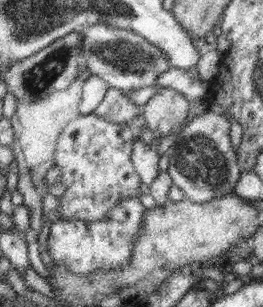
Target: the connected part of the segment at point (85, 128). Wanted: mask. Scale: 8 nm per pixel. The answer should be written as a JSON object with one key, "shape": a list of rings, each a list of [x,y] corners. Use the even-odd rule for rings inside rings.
{"shape":[[[93,113],[80,114],[67,124],[57,140],[53,158],[54,165],[59,168],[61,182],[67,186],[67,191],[59,198],[57,220],[71,219],[93,222],[107,216],[115,206],[121,206],[121,202],[125,202],[129,198],[138,198],[141,195],[140,187],[143,182],[131,161],[135,141],[129,124],[109,123]]]}

